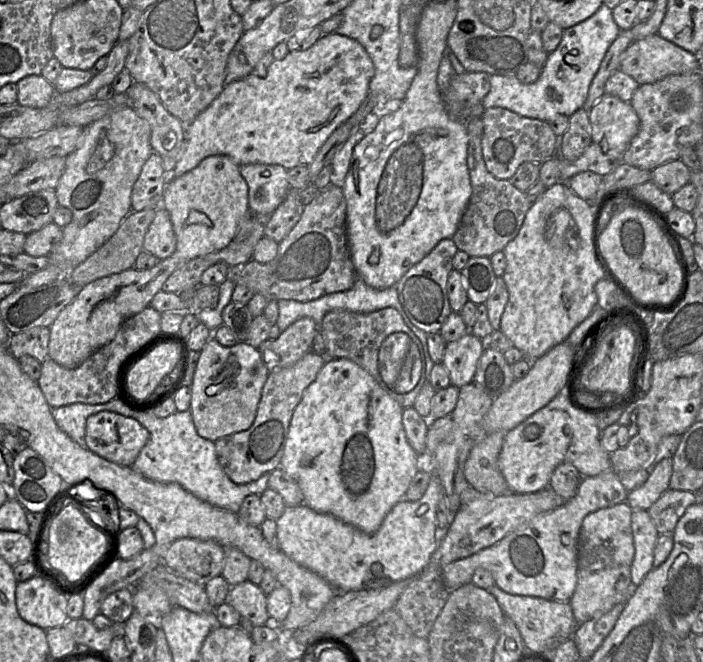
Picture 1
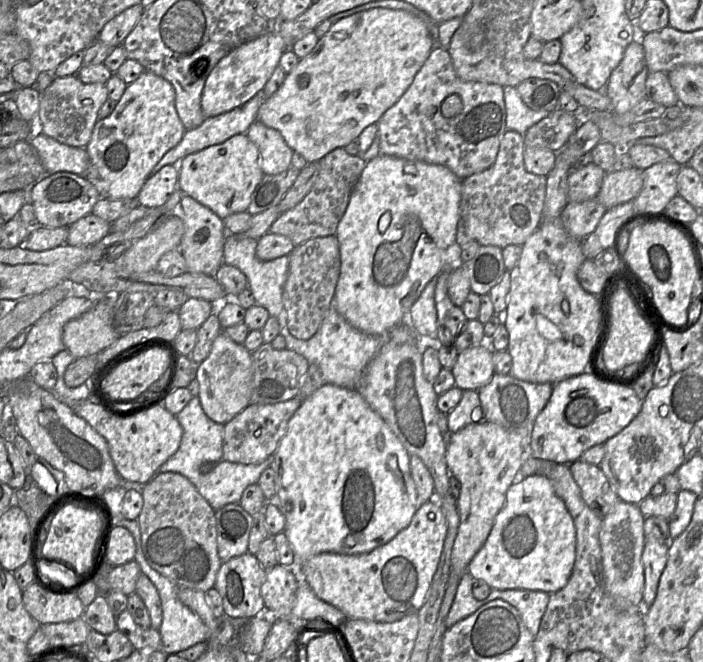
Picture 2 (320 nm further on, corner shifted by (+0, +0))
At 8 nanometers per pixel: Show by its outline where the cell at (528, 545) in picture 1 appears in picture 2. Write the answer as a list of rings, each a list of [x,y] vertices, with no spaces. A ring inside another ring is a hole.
[[[532,475],[526,478],[518,478],[507,490],[505,495],[505,504],[495,517],[491,531],[487,537],[486,542],[476,553],[470,561],[466,572],[477,580],[483,580],[491,589],[496,590],[509,590],[509,589],[526,589],[545,591],[549,594],[554,593],[565,587],[571,575],[574,562],[575,562],[575,545],[576,545],[576,532],[573,519],[569,514],[564,502],[555,493],[551,481],[544,475]]]

